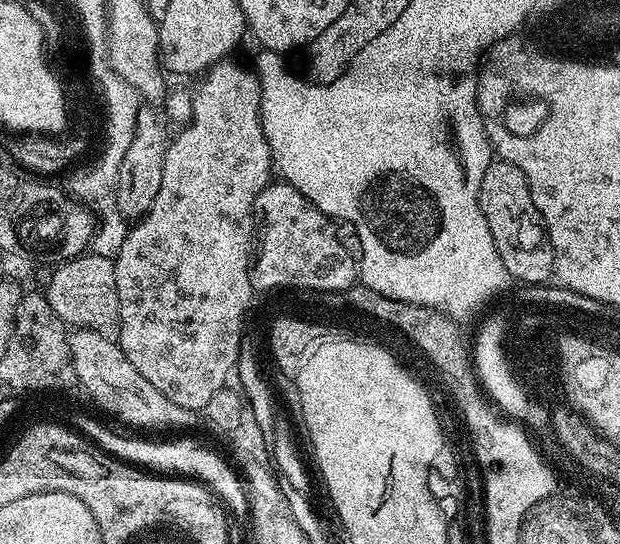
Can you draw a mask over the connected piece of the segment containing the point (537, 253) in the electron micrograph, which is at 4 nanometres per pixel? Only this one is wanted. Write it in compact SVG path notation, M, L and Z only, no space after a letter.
M495 158L489 170L485 170L485 178L481 178L479 191L481 214L485 214L485 222L489 222L489 234L493 234L493 242L497 246L497 254L501 254L501 262L505 266L508 277L512 281L520 280L523 286L546 285L555 275L555 251L547 237L545 218L537 210L533 202L533 194L529 190L529 182L517 166Z

